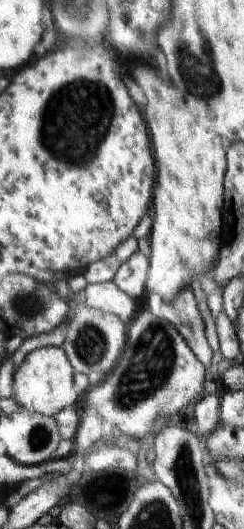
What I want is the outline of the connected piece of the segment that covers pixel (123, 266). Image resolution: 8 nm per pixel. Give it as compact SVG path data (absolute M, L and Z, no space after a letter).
M136 250L126 262L120 264L113 278L114 284L136 301L139 296L147 294L145 282L148 266L146 256L140 250Z

